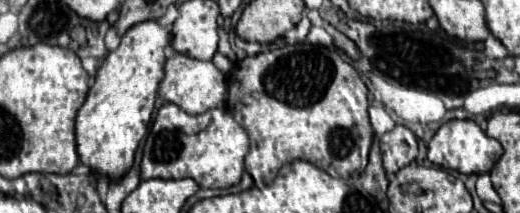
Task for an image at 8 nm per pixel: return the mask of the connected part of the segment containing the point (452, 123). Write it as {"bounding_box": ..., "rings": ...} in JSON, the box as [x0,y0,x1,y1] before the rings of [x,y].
{"bounding_box":[427,120,503,174],"rings":[[[449,120],[445,122],[435,136],[431,138],[431,142],[427,144],[427,158],[445,168],[445,170],[455,170],[461,174],[487,174],[495,162],[501,158],[503,148],[501,144],[487,136],[473,120]]]}

